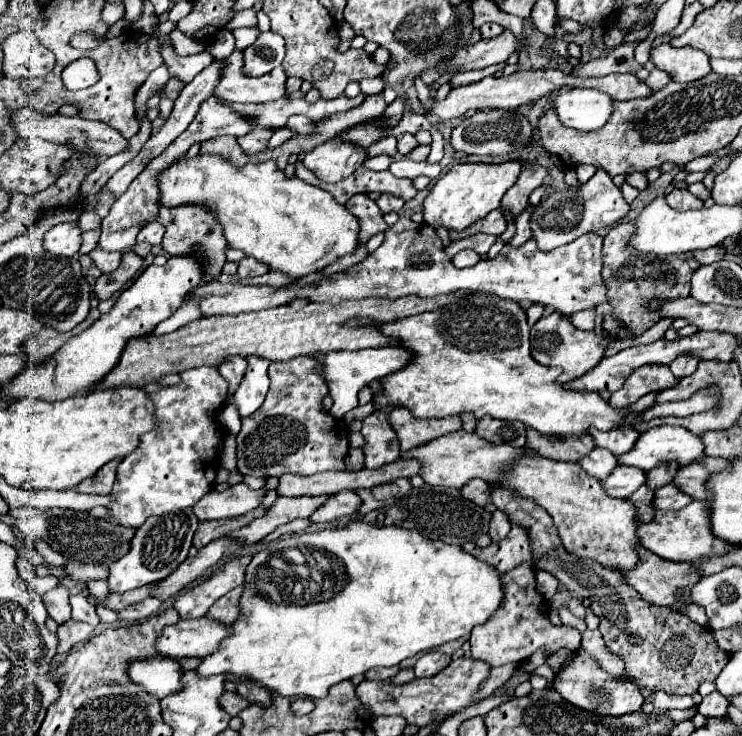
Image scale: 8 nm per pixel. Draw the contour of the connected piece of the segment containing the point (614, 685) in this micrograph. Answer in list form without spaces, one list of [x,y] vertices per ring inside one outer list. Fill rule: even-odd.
[[[576,650],[572,660],[568,662],[568,666],[564,670],[560,670],[554,680],[550,682],[550,686],[570,704],[574,704],[576,708],[582,708],[586,712],[594,712],[594,714],[608,714],[608,716],[624,716],[628,712],[636,712],[640,710],[644,696],[640,694],[640,690],[622,678],[612,678],[604,682],[604,670],[600,668],[600,664],[596,662],[596,658],[592,658],[590,654],[586,654],[584,650]]]

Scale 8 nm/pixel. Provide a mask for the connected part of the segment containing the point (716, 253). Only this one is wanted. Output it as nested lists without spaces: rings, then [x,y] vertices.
[[[716,246],[716,248],[706,248],[706,250],[700,250],[700,252],[692,252],[692,256],[700,262],[700,264],[714,264],[718,260],[724,258],[724,248]]]

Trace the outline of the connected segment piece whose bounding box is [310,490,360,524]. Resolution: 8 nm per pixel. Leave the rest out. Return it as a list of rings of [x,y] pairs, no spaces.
[[[342,490],[334,496],[328,496],[328,500],[318,510],[312,512],[310,522],[320,522],[320,524],[332,522],[340,516],[354,514],[358,510],[358,506],[360,506],[360,498],[350,490]]]

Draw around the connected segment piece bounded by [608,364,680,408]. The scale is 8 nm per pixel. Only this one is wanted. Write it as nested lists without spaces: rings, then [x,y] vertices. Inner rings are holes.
[[[644,364],[626,378],[624,386],[610,396],[608,404],[612,408],[626,408],[628,404],[634,404],[644,394],[660,392],[664,388],[674,388],[678,382],[680,380],[670,372],[668,366]]]

